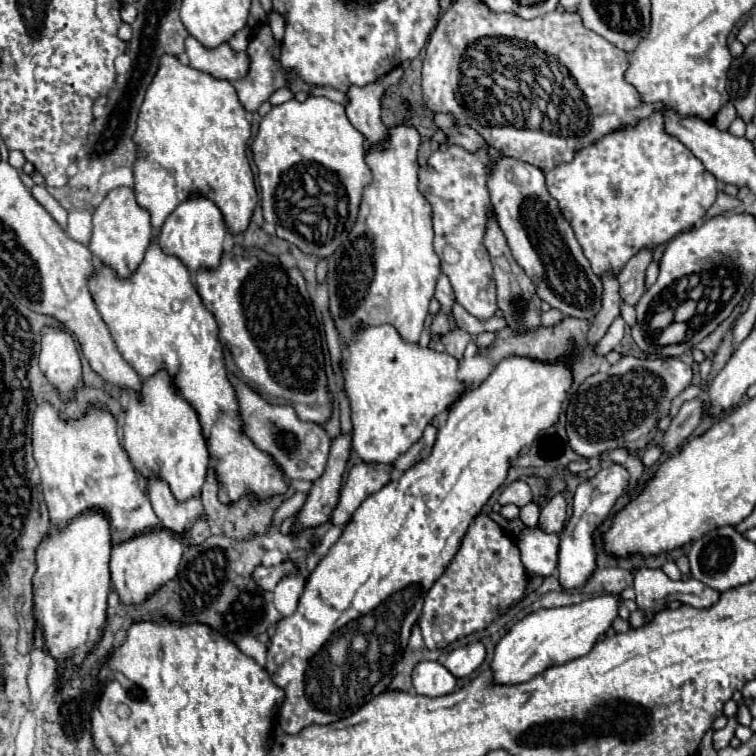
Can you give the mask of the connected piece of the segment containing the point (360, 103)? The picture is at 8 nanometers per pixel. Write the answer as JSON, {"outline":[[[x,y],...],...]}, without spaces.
{"outline":[[[397,66],[389,74],[377,78],[377,82],[371,82],[369,86],[351,86],[345,92],[347,118],[371,144],[387,138],[387,128],[381,124],[381,96],[389,86],[397,84],[401,76],[403,68]]]}

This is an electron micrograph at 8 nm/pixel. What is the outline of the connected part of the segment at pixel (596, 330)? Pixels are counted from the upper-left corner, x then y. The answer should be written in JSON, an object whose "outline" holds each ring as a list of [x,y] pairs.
{"outline":[[[605,274],[605,278],[601,278],[603,282],[603,298],[601,298],[601,310],[597,312],[597,316],[591,322],[589,334],[587,334],[587,342],[589,344],[597,344],[607,328],[611,326],[611,322],[619,316],[619,282],[617,282],[617,274]]]}

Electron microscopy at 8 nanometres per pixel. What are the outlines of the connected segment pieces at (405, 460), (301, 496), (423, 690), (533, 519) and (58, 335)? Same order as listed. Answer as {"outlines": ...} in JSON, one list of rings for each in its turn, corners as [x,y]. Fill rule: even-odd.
{"outlines":[[[[429,424],[429,426],[425,428],[421,440],[415,442],[401,458],[397,458],[397,460],[393,462],[393,470],[405,472],[405,470],[409,470],[409,466],[415,466],[417,462],[421,462],[421,458],[427,458],[427,456],[429,456],[429,450],[433,450],[435,436],[437,436],[437,428]]],[[[295,492],[289,500],[285,500],[285,502],[279,506],[279,510],[275,512],[275,516],[273,516],[273,526],[281,524],[287,516],[293,516],[293,514],[305,504],[307,494],[309,494],[309,492]]],[[[419,662],[413,670],[413,688],[423,696],[445,696],[457,686],[457,678],[441,662]]],[[[529,503],[521,508],[519,518],[527,527],[538,526],[539,511],[536,510],[536,504]]],[[[43,326],[43,338],[41,338],[41,354],[39,354],[39,366],[49,378],[49,382],[61,392],[63,398],[69,398],[73,394],[73,388],[81,382],[81,362],[77,354],[77,346],[73,336],[57,326]]]]}

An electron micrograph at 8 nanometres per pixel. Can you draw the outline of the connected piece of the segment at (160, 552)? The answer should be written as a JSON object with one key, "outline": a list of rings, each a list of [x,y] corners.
{"outline":[[[161,526],[161,530],[145,530],[145,534],[137,534],[137,538],[129,538],[129,542],[117,542],[111,552],[111,584],[119,592],[121,600],[127,604],[143,602],[149,594],[157,592],[165,582],[169,582],[177,574],[179,560],[183,550],[187,548],[189,530],[181,534]]]}

